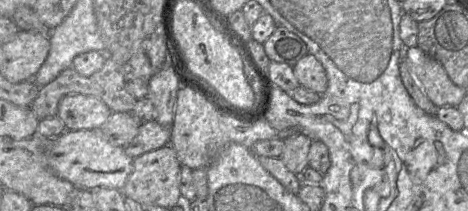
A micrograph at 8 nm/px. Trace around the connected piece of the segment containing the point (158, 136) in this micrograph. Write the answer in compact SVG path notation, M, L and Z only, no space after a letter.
M156 120L141 124L138 134L124 148L125 153L136 158L146 152L153 151L170 144L171 127L165 127Z

